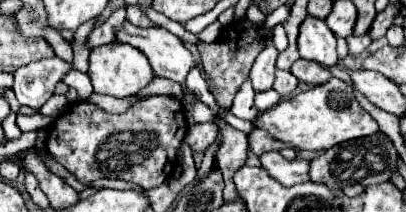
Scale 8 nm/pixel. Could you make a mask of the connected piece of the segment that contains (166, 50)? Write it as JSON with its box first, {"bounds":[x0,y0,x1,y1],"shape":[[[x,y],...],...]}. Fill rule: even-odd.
{"bounds":[117,21,197,83],"shape":[[[125,21],[125,25],[117,31],[117,41],[129,43],[143,51],[155,75],[163,75],[179,83],[185,83],[187,71],[197,65],[183,41],[163,27],[143,29],[131,21]]]}

